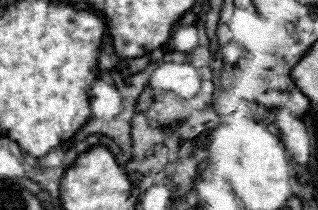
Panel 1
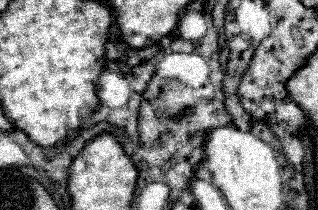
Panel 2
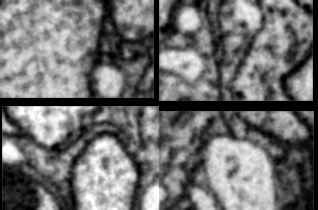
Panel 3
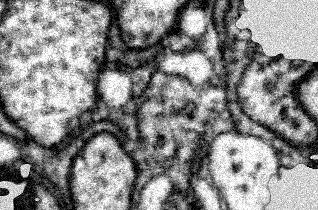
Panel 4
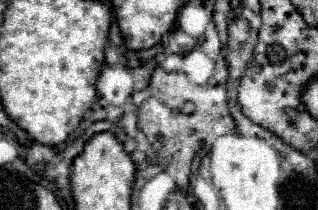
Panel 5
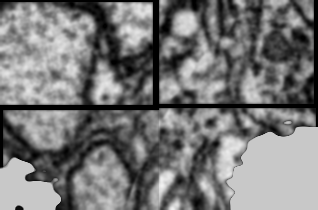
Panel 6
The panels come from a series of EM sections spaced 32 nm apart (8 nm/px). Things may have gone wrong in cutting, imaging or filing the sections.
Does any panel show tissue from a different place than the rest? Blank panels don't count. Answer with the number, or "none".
none

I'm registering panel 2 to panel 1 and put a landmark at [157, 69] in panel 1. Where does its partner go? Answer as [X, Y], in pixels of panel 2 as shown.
[164, 59]

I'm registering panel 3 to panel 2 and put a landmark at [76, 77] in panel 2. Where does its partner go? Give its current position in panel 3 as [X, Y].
[70, 70]

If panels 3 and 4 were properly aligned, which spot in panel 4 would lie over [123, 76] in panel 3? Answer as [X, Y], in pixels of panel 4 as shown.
[129, 83]

